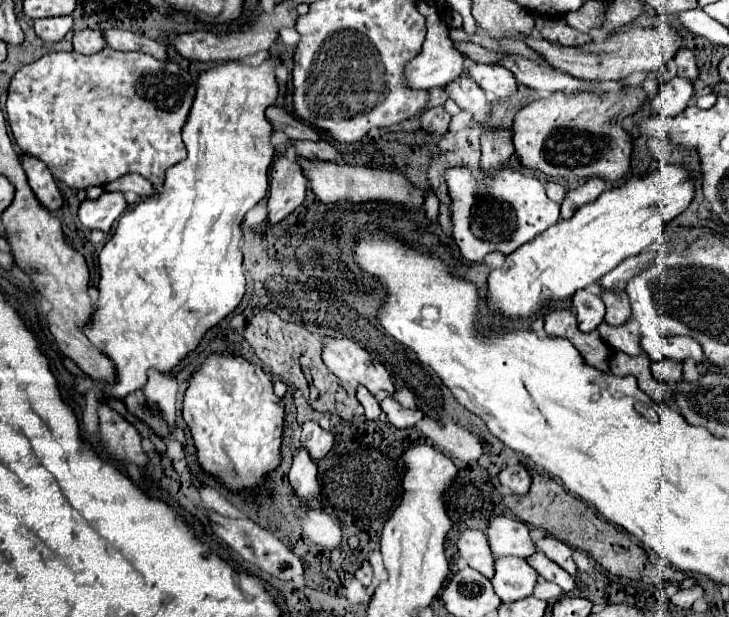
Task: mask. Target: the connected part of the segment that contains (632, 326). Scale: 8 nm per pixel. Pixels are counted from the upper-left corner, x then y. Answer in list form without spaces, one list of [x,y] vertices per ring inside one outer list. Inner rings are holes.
[[[629,320],[627,324],[617,326],[617,328],[611,328],[611,326],[607,326],[607,324],[603,322],[603,324],[599,324],[597,330],[599,330],[601,338],[603,338],[603,340],[613,348],[613,350],[625,352],[627,356],[643,354],[637,320]]]

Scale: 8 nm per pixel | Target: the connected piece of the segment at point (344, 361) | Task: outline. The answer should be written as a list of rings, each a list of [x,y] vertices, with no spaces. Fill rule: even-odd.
[[[337,338],[337,340],[329,340],[323,348],[323,362],[331,368],[331,372],[341,381],[349,382],[353,387],[363,385],[368,388],[371,394],[377,394],[381,390],[385,392],[395,392],[395,386],[391,382],[391,374],[379,361],[371,358],[369,351],[357,342],[353,342],[351,338]]]

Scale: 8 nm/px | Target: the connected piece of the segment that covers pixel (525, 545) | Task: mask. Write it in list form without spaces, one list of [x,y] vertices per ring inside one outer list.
[[[493,516],[485,534],[489,538],[495,558],[503,558],[503,556],[529,558],[537,552],[529,536],[529,526],[519,520],[507,516]]]

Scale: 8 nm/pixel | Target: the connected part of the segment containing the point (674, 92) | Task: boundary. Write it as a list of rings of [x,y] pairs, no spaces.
[[[673,76],[659,84],[655,98],[651,100],[651,108],[655,114],[671,116],[679,114],[693,96],[693,82],[689,78]]]

